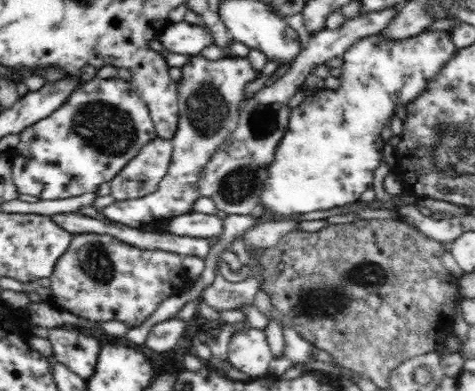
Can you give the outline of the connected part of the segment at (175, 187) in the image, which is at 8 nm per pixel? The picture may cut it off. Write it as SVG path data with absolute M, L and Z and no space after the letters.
M190 56L181 67L181 79L176 82L178 91L179 127L177 133L170 139L172 143L172 161L168 165L167 173L158 183L158 188L150 194L135 199L115 200L114 203L103 208L100 212L117 224L125 224L134 228L154 225L160 219L171 218L189 213L199 199L199 178L205 164L212 157L219 146L237 128L240 106L245 99L245 85L259 79L261 72L257 72L249 62L248 57L223 56L217 60L209 60L203 56Z

